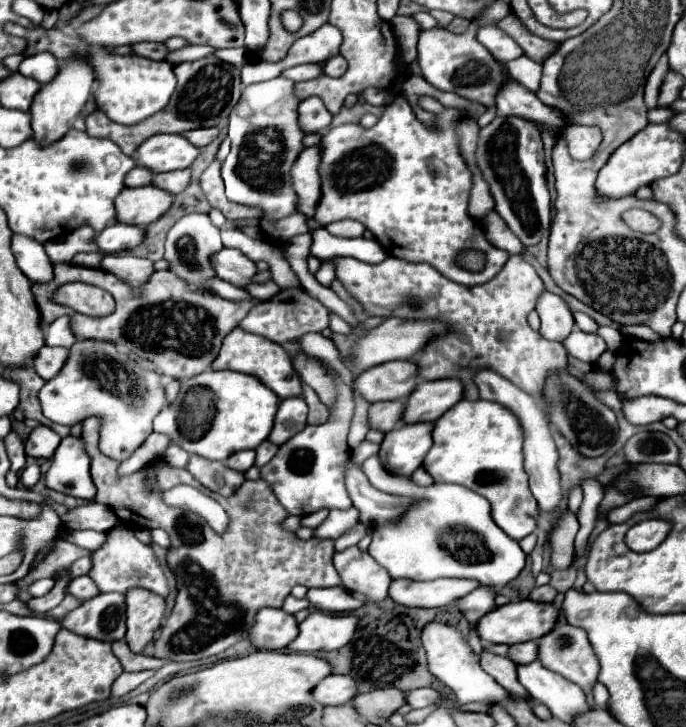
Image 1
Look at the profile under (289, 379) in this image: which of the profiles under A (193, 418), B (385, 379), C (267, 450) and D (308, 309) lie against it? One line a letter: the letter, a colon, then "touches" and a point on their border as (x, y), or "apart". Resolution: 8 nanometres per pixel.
A: touches (253, 376)
B: apart
C: apart
D: touches (261, 336)

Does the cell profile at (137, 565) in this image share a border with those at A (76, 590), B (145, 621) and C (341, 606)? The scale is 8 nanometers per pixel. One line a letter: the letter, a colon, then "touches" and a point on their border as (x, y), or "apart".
A: touches (94, 582)
B: touches (145, 588)
C: apart

